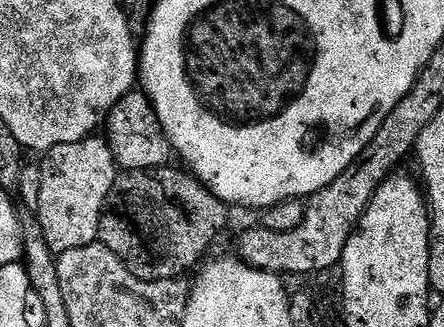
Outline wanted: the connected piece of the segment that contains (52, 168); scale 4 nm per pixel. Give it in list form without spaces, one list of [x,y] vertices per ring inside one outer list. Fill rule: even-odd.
[[[89,137],[73,143],[54,145],[40,163],[38,205],[34,208],[42,237],[55,256],[70,249],[82,249],[100,238],[100,218],[104,202],[118,174],[116,158],[108,147],[107,138]]]

